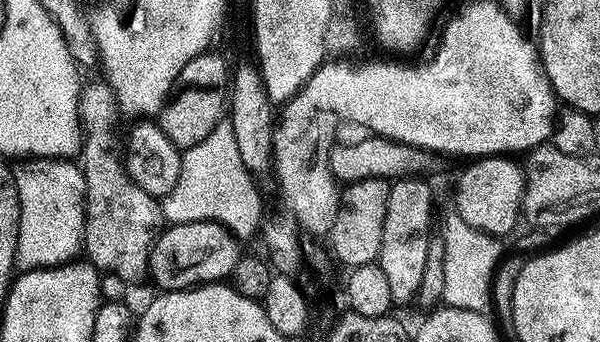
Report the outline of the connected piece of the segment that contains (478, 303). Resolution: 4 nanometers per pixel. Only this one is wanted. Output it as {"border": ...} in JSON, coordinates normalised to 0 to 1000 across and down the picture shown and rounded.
{"border":[[[757,617],[738,646],[735,678],[742,699],[742,839],[737,889],[755,904],[812,915],[820,901],[818,819],[832,766],[842,749],[840,708],[815,681],[795,675],[795,664],[782,664],[775,640]]]}

